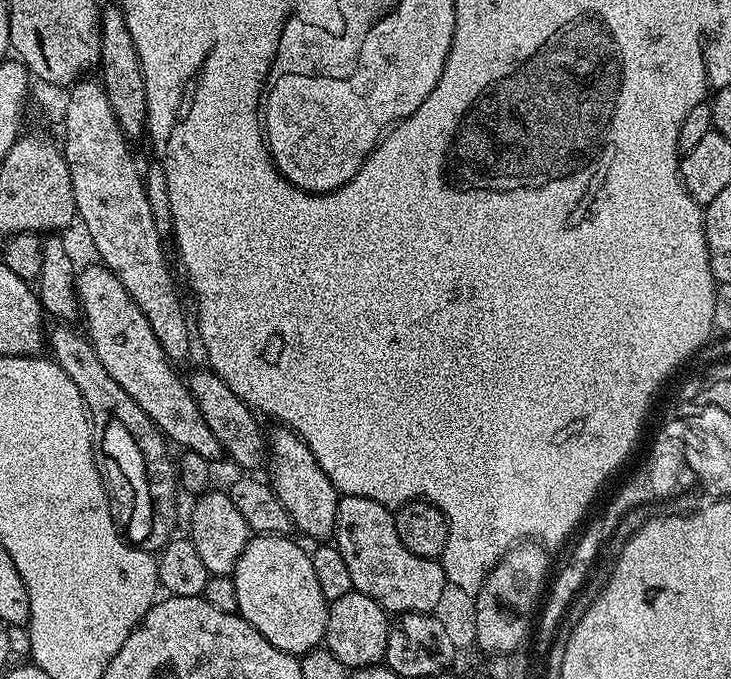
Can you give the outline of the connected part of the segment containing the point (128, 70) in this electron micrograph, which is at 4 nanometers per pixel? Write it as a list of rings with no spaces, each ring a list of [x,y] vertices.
[[[105,7],[100,13],[100,62],[98,79],[104,86],[106,98],[110,98],[110,110],[118,118],[118,126],[129,142],[136,142],[145,135],[148,126],[148,103],[146,102],[146,78],[142,74],[142,62],[130,38],[130,26],[126,26],[123,7]]]

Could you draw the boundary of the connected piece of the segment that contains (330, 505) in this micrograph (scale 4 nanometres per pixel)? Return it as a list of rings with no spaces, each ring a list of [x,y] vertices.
[[[283,426],[273,429],[266,436],[266,460],[268,472],[272,475],[270,483],[276,491],[278,502],[282,502],[286,514],[290,514],[292,527],[297,533],[305,532],[306,535],[313,536],[316,542],[327,541],[336,530],[341,493],[336,491],[330,478],[326,478],[326,470],[318,466],[310,446],[306,446],[297,432]]]

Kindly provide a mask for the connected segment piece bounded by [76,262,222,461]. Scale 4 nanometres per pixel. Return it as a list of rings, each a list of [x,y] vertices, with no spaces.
[[[95,262],[89,268],[79,269],[76,278],[76,293],[80,299],[82,324],[88,327],[87,339],[92,341],[102,366],[106,366],[106,374],[110,374],[110,378],[114,378],[114,382],[118,382],[118,386],[122,386],[122,390],[126,390],[126,394],[130,394],[130,398],[138,402],[138,406],[142,406],[144,413],[156,423],[157,428],[173,445],[181,444],[179,446],[181,449],[194,454],[202,454],[202,458],[210,461],[219,459],[222,456],[222,449],[218,438],[214,438],[210,426],[206,426],[206,418],[202,418],[202,410],[198,410],[185,377],[176,373],[177,365],[171,362],[167,354],[163,352],[146,315],[135,304],[134,298],[127,293],[126,287],[122,286],[119,278],[104,264]]]

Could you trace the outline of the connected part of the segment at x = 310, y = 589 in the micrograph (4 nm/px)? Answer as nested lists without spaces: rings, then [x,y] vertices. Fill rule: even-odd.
[[[253,535],[231,577],[238,593],[239,615],[266,637],[270,646],[299,658],[311,648],[321,647],[329,601],[324,599],[322,586],[318,586],[309,549],[292,539],[291,535]]]

